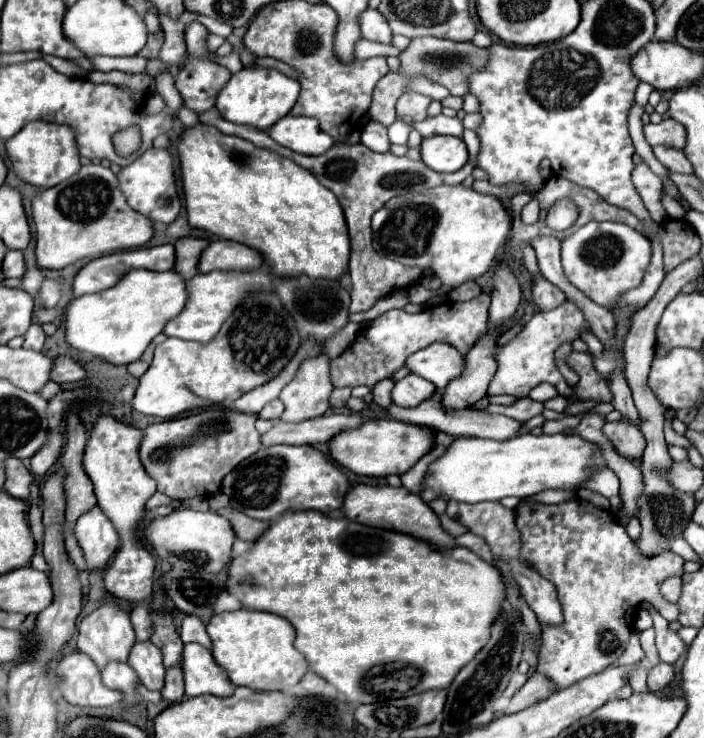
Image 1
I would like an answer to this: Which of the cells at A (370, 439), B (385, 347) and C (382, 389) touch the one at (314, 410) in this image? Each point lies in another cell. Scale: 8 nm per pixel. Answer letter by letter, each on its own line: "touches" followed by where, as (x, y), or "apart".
A: apart
B: touches (329, 373)
C: apart

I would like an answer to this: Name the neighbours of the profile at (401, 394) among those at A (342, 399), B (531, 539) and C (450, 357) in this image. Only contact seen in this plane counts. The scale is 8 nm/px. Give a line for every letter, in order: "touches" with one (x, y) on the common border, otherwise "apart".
A: apart
B: apart
C: touches (428, 380)

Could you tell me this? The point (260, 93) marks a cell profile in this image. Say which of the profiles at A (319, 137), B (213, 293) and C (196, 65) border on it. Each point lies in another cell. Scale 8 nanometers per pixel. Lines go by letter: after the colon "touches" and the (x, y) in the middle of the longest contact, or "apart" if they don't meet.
A: touches (277, 121)
B: apart
C: touches (221, 88)

